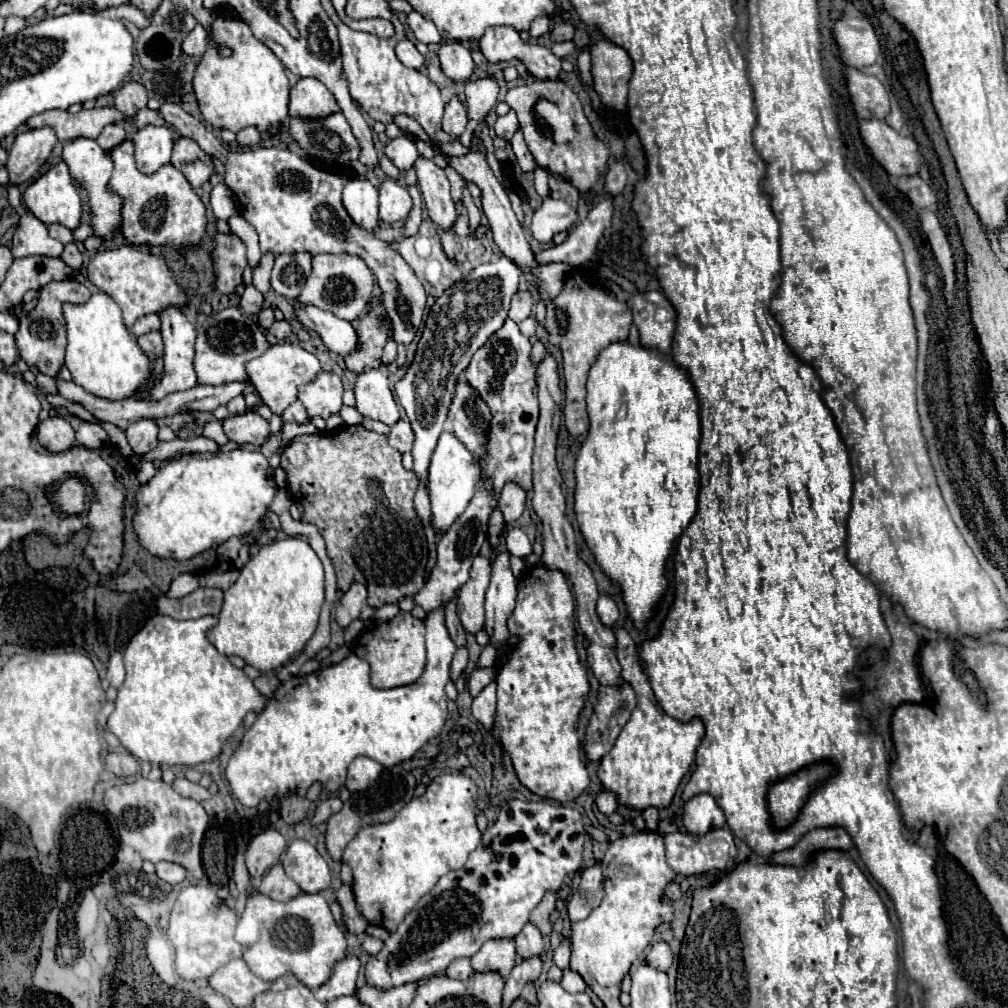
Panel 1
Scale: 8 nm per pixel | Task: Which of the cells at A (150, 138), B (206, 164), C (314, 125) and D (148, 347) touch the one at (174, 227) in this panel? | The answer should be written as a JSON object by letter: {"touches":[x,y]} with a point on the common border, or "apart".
{"A":{"touches":[136,164]},"B":{"touches":[184,177]},"C":"apart","D":"apart"}

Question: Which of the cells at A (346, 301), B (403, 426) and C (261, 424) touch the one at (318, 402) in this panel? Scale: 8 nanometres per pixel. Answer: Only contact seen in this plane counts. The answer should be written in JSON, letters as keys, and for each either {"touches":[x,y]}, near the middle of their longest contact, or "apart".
{"A":"apart","B":"apart","C":"apart"}

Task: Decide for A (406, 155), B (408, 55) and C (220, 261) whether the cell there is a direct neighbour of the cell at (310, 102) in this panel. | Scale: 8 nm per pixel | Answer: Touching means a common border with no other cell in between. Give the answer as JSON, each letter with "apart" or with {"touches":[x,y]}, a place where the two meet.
{"A":"apart","B":"apart","C":"apart"}

